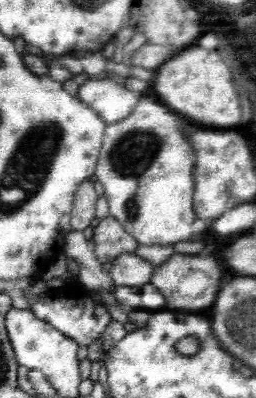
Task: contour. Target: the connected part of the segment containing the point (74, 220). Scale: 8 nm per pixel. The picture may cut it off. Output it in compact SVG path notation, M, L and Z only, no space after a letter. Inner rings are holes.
M92 179L86 180L75 191L73 209L70 217L72 230L83 231L95 219L95 204L99 198Z

